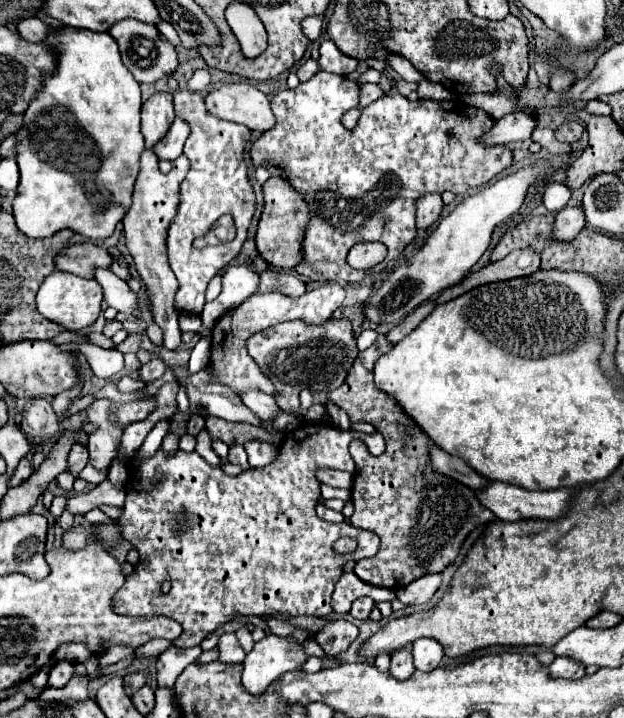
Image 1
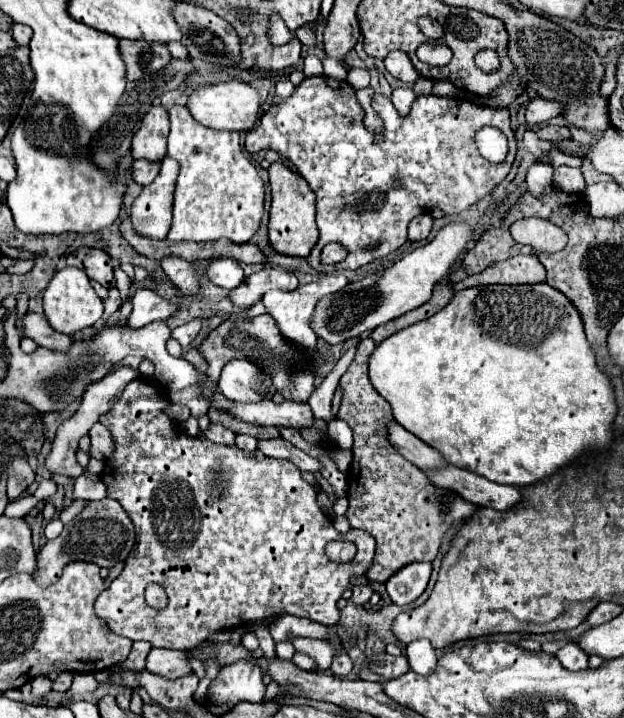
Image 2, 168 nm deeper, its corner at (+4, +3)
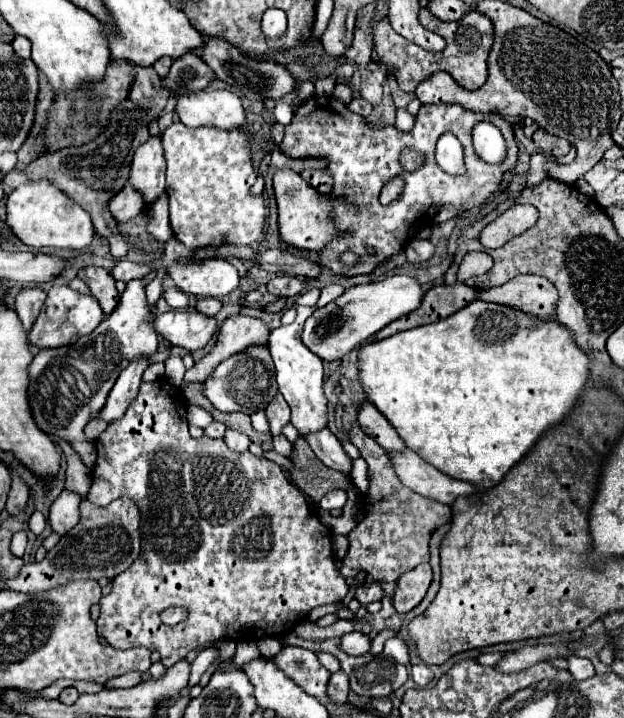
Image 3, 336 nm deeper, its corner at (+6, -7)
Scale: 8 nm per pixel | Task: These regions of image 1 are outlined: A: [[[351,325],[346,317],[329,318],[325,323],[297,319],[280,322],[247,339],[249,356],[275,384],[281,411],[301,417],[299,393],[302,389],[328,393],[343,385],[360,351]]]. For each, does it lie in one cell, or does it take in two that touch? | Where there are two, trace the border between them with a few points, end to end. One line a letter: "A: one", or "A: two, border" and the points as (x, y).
A: one

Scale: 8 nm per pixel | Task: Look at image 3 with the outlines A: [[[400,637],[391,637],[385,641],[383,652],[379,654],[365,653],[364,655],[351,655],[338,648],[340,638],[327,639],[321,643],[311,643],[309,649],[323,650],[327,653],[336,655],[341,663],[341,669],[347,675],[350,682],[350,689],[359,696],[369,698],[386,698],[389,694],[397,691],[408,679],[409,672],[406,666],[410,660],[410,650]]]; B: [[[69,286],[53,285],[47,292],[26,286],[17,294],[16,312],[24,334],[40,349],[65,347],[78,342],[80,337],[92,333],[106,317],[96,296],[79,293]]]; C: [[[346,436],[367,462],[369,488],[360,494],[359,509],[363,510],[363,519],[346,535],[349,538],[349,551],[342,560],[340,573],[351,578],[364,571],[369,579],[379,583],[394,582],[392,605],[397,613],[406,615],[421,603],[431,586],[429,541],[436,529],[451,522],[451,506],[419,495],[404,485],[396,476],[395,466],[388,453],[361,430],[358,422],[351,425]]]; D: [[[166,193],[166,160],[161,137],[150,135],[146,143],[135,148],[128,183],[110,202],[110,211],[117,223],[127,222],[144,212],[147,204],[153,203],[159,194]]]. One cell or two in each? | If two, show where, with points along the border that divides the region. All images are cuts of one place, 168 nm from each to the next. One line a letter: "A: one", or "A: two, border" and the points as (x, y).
A: two, border (381, 652), (391, 656), (405, 666)
B: two, border (46, 292), (40, 313), (27, 335)
C: two, border (429, 563), (417, 564), (403, 572), (395, 582)
D: two, border (128, 182), (142, 196), (144, 206)

